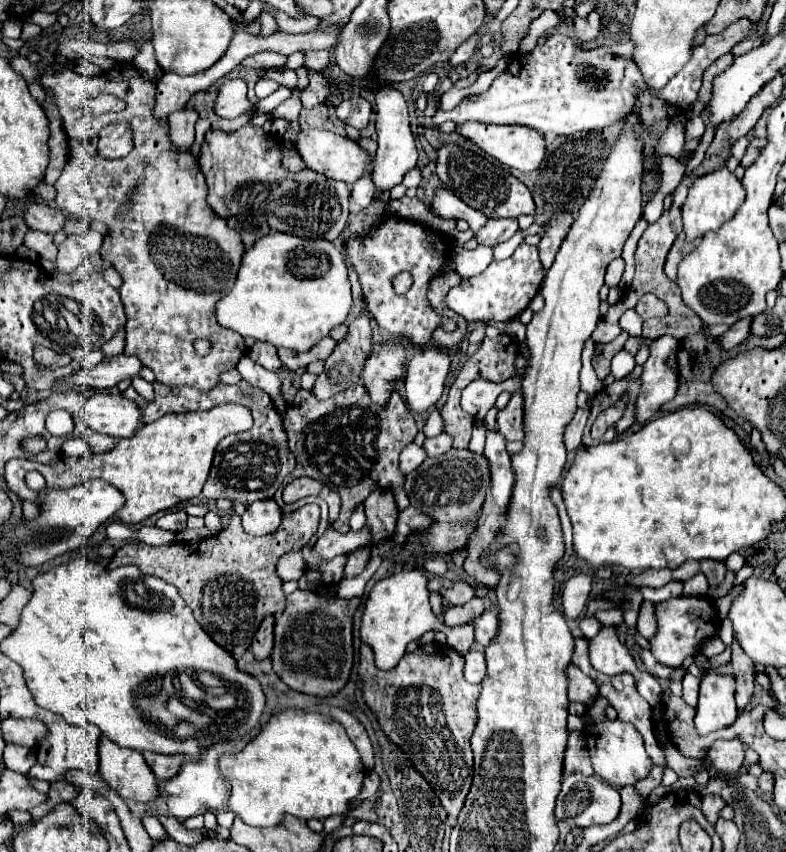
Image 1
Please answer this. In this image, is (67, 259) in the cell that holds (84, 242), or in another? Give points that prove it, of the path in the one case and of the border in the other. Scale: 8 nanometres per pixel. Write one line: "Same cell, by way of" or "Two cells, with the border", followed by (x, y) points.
Same cell, by way of (73, 238)

